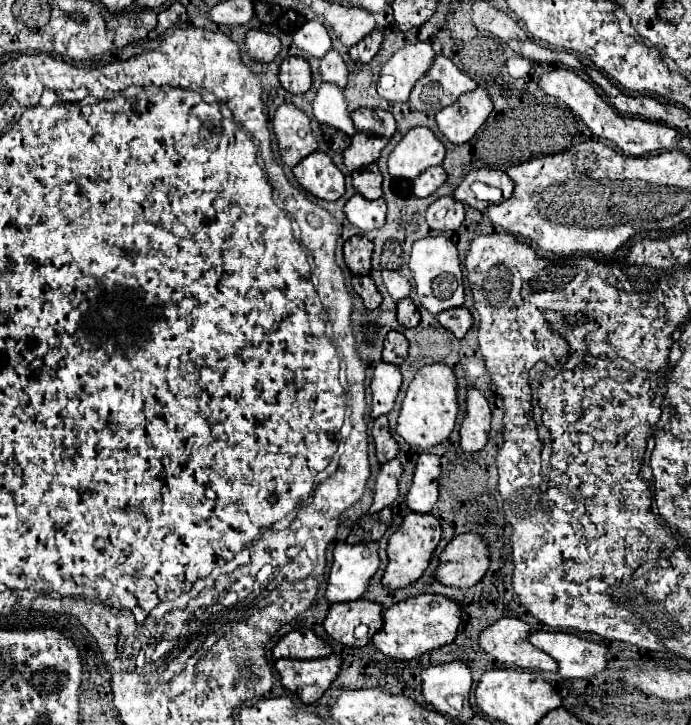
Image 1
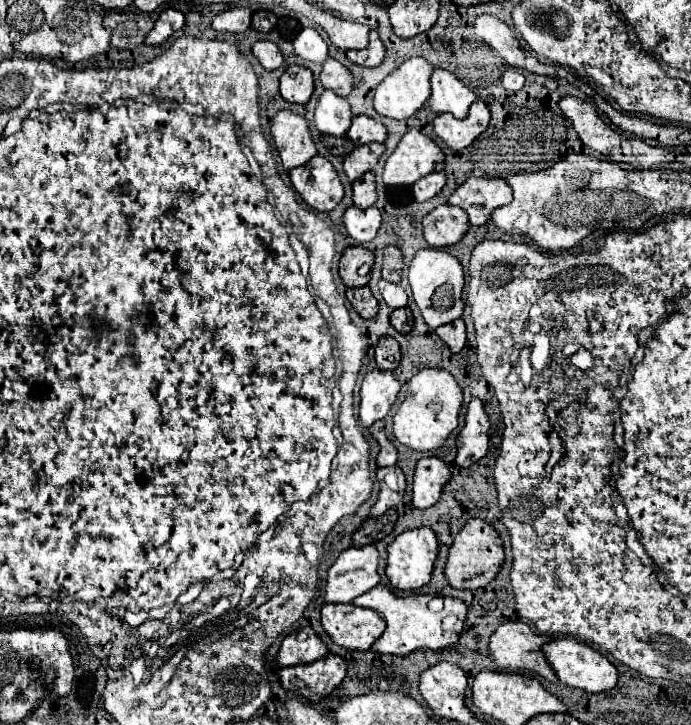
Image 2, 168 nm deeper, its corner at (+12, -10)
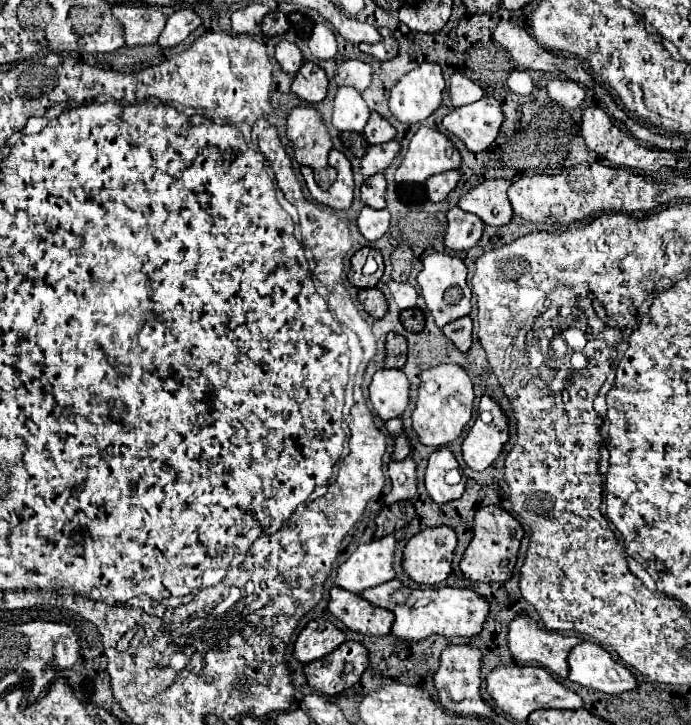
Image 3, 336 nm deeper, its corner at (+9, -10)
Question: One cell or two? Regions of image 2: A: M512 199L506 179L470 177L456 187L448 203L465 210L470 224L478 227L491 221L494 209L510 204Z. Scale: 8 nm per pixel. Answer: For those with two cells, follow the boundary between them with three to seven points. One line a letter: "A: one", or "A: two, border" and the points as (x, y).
A: one

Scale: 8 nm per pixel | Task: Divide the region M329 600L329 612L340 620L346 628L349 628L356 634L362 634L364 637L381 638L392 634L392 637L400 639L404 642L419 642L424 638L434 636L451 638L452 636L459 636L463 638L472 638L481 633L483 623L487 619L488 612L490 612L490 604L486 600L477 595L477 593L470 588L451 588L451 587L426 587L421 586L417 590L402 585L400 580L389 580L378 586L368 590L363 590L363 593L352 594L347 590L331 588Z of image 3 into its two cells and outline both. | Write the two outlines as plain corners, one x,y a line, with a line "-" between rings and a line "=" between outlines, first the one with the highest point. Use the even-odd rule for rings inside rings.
389,580
368,590
360,596
377,608
384,608
394,614
391,627
392,637
404,642
419,642
434,636
451,638
459,636
472,638
481,633
483,623
490,612
490,604
470,588
426,587
417,590
402,585
400,580
=
331,588
329,612
346,628
364,637
381,638
391,633
394,614
384,608
377,608
363,599
360,594

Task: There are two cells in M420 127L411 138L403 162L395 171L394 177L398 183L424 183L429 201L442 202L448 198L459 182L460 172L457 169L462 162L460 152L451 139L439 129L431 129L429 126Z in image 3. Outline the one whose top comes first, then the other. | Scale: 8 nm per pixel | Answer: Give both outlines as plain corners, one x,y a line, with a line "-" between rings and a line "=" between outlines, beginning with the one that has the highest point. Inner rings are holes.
429,126
420,127
395,171
398,183
425,183
427,178
456,170
461,165
460,152
447,135
=
457,169
427,178
424,186
426,187
429,201
438,203
448,198
450,192
457,186
459,179
460,172

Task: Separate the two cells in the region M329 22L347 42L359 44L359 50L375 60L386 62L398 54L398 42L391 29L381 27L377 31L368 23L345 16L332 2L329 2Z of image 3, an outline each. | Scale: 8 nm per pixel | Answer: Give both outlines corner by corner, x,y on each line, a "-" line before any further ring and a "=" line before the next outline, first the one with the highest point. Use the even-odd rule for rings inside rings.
329,2
329,22
351,44
376,44
382,37
374,26
345,16
332,2
=
381,27
379,30
381,34
380,41
376,44
362,43
358,48
361,52
373,56
375,60
386,62
392,60
398,54
398,42
391,32
391,29

